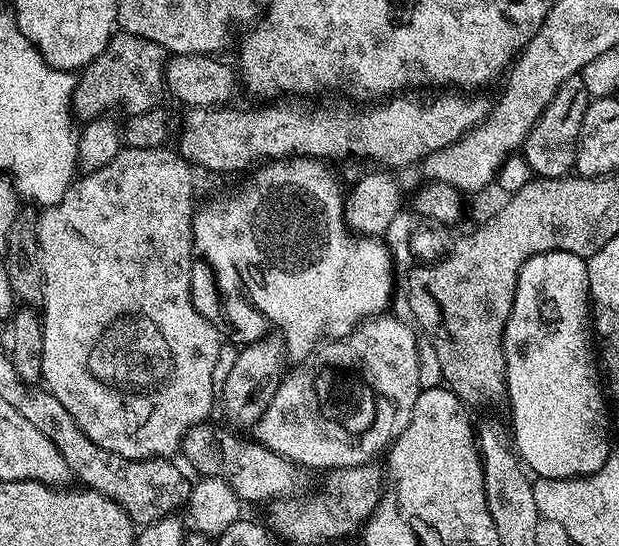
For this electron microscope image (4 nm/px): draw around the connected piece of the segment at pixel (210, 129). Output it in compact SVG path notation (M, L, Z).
M403 92L398 96L388 97L380 106L367 106L364 110L330 110L327 106L275 106L279 104L267 104L264 110L231 110L232 108L191 108L186 111L187 115L183 118L183 131L178 131L177 142L179 138L179 146L177 152L192 167L200 166L203 170L212 170L215 174L235 174L238 170L250 171L252 168L258 167L260 164L278 160L281 158L290 158L292 156L302 156L305 158L314 158L316 160L328 160L327 158L343 158L347 153L356 154L359 158L372 158L375 162L384 162L382 164L387 168L411 168L416 164L422 163L423 159L433 152L445 148L447 145L453 144L459 138L463 138L471 131L474 126L479 126L485 119L487 113L490 112L492 103L486 102L479 92L435 92L432 98L418 98L418 93Z

